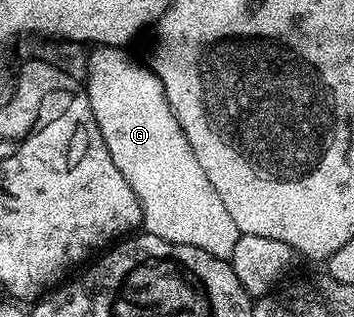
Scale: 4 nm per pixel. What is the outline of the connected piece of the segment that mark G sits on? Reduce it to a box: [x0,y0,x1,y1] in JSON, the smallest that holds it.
[85,46,241,260]

